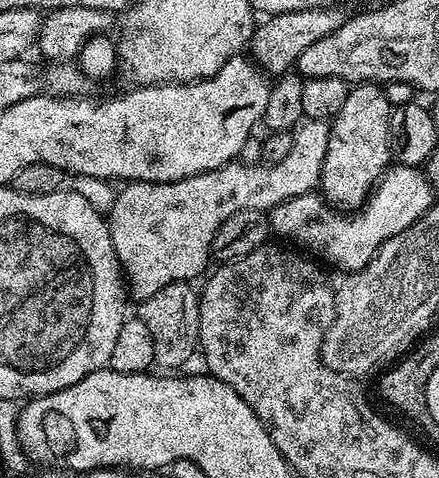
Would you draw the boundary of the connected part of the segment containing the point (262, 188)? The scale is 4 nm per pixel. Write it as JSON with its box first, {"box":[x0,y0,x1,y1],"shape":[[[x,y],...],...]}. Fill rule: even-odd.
{"box":[106,119,331,302],"shape":[[[305,119],[292,133],[294,147],[286,159],[269,165],[259,163],[244,165],[239,159],[229,165],[218,167],[198,175],[183,177],[177,181],[130,181],[117,192],[112,208],[107,210],[106,220],[114,251],[120,260],[127,288],[136,296],[137,302],[150,299],[154,291],[175,281],[195,282],[195,277],[207,267],[212,257],[214,235],[230,215],[243,209],[263,209],[270,211],[278,203],[286,203],[298,195],[313,192],[319,186],[322,163],[326,159],[326,147],[330,145],[331,124],[318,119]]]}

